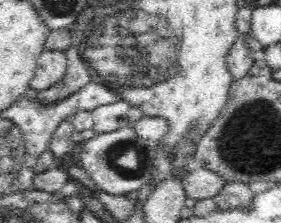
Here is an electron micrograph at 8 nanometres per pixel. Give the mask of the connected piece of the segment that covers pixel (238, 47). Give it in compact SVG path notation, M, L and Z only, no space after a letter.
M239 35L226 56L226 68L232 76L232 82L238 81L249 72L255 62L256 53L261 49L261 44L251 35Z

